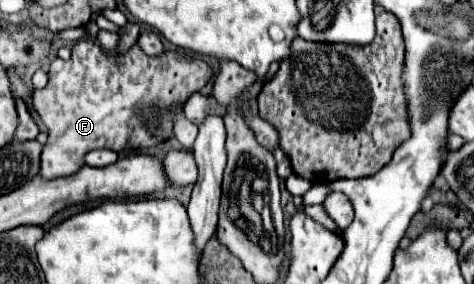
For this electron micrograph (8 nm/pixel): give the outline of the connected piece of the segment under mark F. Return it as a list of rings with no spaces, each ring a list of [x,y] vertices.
[[[85,38],[85,40],[79,40],[79,42],[73,46],[73,52],[71,52],[71,58],[69,58],[69,60],[55,58],[55,60],[51,62],[51,66],[49,66],[49,84],[47,84],[43,90],[35,90],[35,92],[33,92],[35,110],[39,112],[43,124],[45,124],[47,130],[49,130],[49,140],[47,140],[47,144],[43,146],[43,154],[41,154],[41,172],[39,172],[39,174],[41,174],[43,178],[47,178],[47,180],[49,180],[49,178],[61,178],[61,176],[71,176],[71,174],[75,174],[75,172],[83,166],[85,154],[91,152],[91,150],[97,150],[97,148],[109,148],[109,150],[115,150],[115,152],[121,152],[121,150],[131,152],[131,150],[139,150],[139,148],[151,148],[151,146],[157,146],[157,144],[169,140],[169,138],[173,136],[173,116],[167,116],[167,114],[171,114],[171,110],[173,110],[175,104],[185,104],[185,100],[187,100],[191,94],[199,92],[199,90],[211,80],[211,76],[213,76],[213,70],[209,68],[207,62],[203,62],[201,58],[187,56],[187,54],[183,54],[183,52],[173,52],[173,50],[169,50],[169,52],[163,52],[161,56],[149,58],[149,56],[135,44],[135,46],[131,46],[131,50],[129,50],[127,54],[121,54],[121,56],[105,56],[105,54],[101,52],[99,44],[95,44],[93,40],[87,40],[87,38]]]

